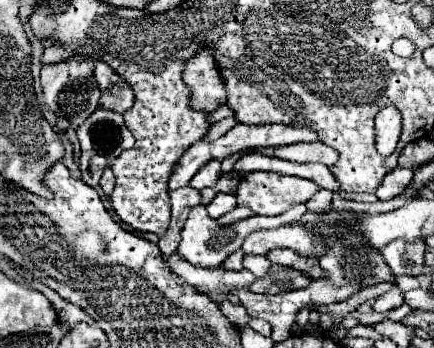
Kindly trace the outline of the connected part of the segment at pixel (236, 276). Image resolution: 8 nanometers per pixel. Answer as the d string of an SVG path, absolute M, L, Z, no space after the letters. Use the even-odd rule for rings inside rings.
M178 253L168 257L168 265L180 279L184 279L188 285L198 289L200 293L206 293L208 297L212 297L212 301L216 301L216 303L222 303L230 295L224 289L248 287L256 279L250 271L228 271L224 267L212 267L212 269L198 267L198 265L192 265L186 259L182 259ZM218 289L222 289L224 293L220 293Z

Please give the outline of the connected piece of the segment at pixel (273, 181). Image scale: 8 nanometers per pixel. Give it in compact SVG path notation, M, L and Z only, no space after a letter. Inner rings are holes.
M257 171L244 175L238 183L238 205L250 207L256 215L280 215L296 203L306 203L320 187L314 181L288 177L274 172Z

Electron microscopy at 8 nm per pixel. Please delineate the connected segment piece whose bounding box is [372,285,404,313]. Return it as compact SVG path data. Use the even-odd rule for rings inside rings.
M394 285L386 295L382 295L382 297L376 299L376 303L372 305L372 309L378 311L378 313L384 313L384 311L396 309L400 305L404 305L404 293Z

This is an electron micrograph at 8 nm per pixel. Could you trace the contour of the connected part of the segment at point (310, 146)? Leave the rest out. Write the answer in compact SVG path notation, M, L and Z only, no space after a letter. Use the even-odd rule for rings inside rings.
M314 141L314 143L294 143L294 145L284 145L284 147L276 147L274 155L280 159L288 159L288 161L296 161L296 163L310 163L310 161L320 161L328 167L334 165L338 153L324 145L322 141Z

